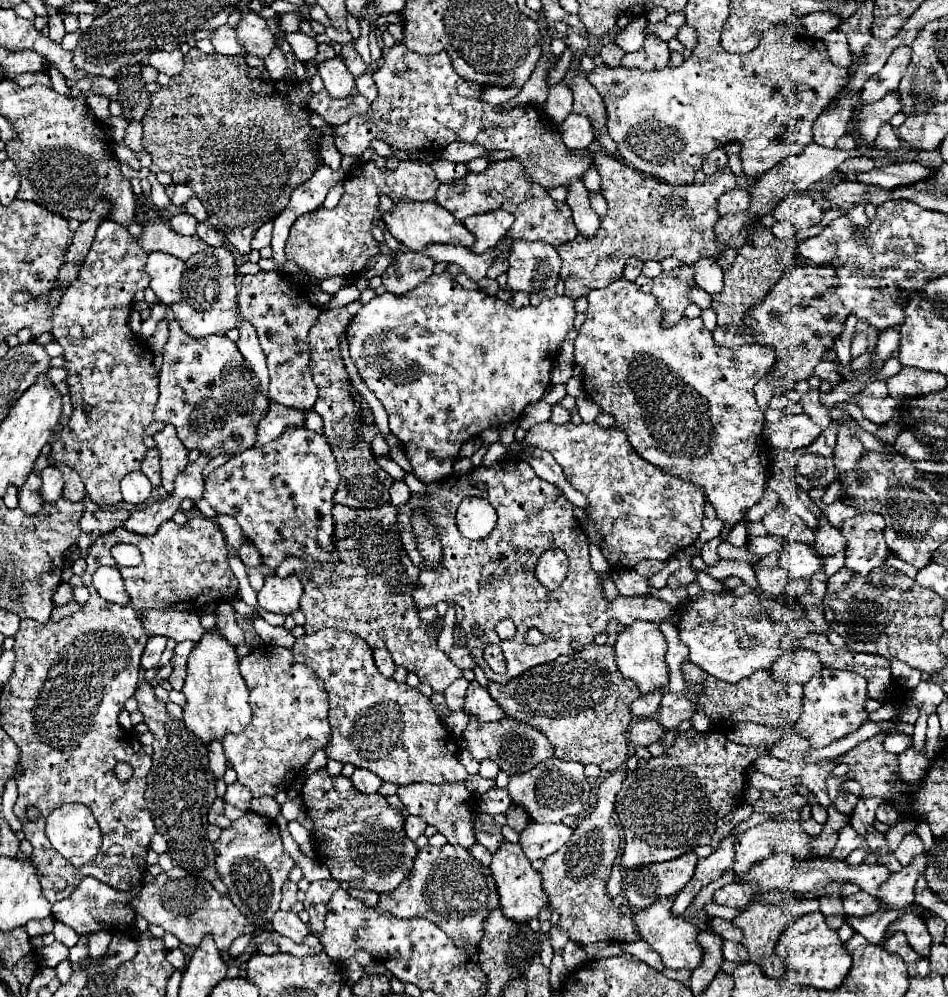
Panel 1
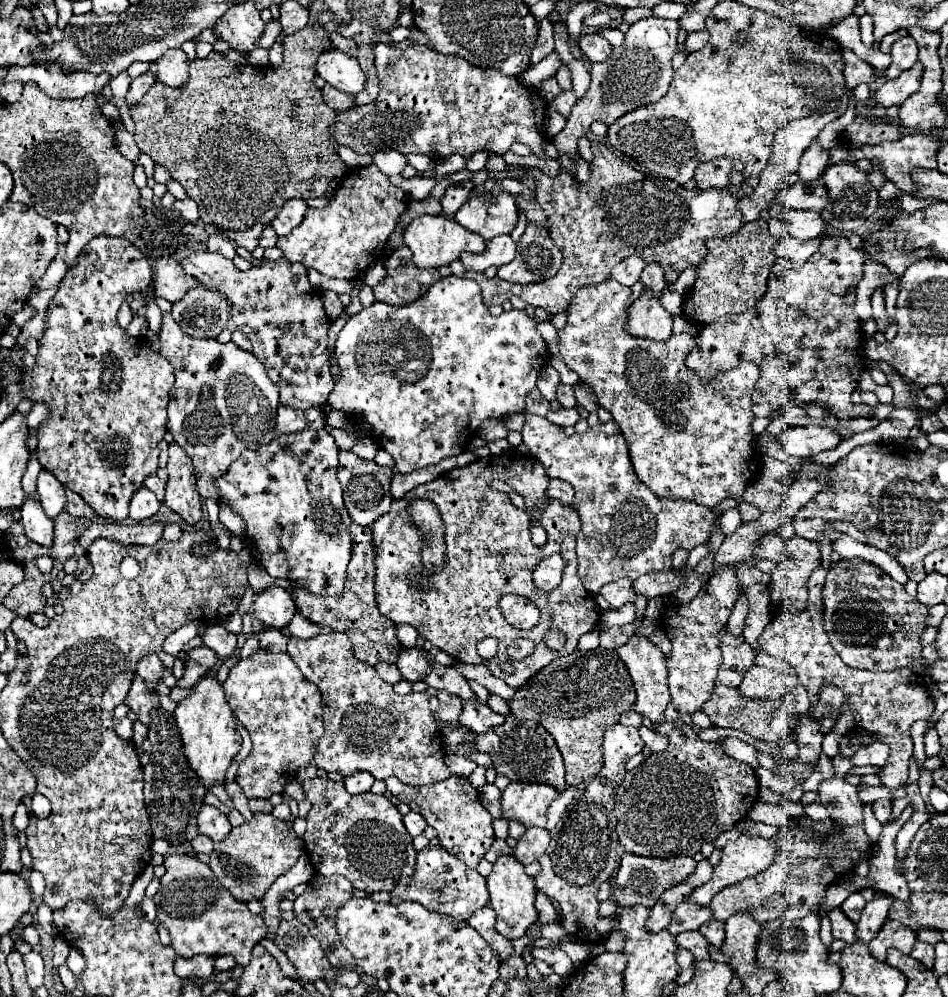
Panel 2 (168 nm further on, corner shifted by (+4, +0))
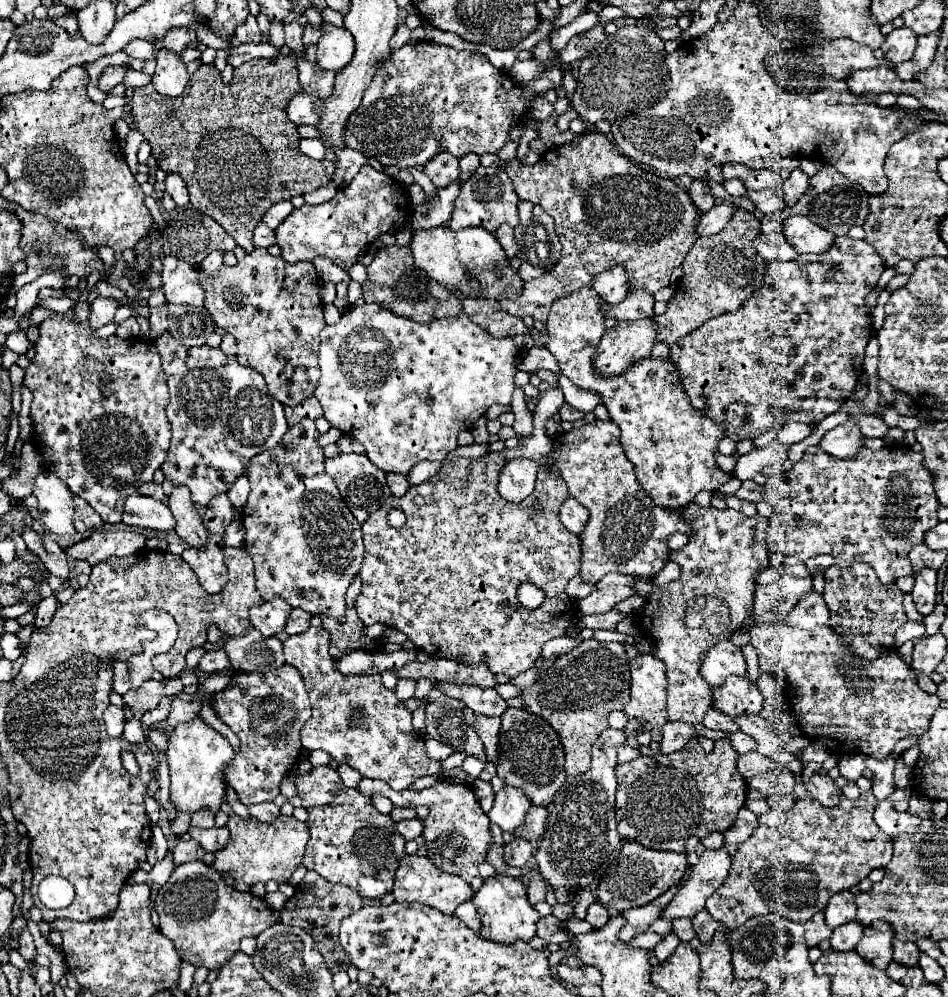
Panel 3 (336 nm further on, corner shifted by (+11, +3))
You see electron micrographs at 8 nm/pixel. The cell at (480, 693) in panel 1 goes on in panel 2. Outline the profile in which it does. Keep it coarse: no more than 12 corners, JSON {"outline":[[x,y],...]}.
{"outline":[[467,701],[459,723],[475,733],[505,723],[483,701]]}

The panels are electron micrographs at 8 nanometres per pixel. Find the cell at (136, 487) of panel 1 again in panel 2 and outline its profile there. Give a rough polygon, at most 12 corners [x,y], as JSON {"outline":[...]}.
{"outline":[[141,487],[129,505],[133,521],[145,521],[161,511],[161,501]]}

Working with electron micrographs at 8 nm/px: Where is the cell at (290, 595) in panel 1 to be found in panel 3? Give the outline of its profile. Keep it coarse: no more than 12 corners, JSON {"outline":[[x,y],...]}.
{"outline":[[280,596],[250,608],[262,636],[284,630],[290,606]]}

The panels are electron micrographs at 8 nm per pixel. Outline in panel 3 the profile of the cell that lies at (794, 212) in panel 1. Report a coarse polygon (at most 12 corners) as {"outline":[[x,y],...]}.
{"outline":[[788,216],[784,234],[798,254],[822,254],[834,242],[806,216]]}

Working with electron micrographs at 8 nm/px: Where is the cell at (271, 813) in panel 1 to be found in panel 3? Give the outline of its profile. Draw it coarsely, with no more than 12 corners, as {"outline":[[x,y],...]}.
{"outline":[[272,802],[248,806],[250,816],[272,822],[280,814]]}

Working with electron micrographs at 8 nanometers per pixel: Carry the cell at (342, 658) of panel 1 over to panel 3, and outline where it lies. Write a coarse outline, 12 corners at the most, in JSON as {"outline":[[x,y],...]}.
{"outline":[[330,632],[284,642],[324,750],[394,790],[436,774],[380,674],[342,674]]}

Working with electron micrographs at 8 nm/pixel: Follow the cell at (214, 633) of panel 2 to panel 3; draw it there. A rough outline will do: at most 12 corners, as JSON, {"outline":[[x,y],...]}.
{"outline":[[256,628],[226,640],[234,670],[268,672],[284,664],[282,642]]}

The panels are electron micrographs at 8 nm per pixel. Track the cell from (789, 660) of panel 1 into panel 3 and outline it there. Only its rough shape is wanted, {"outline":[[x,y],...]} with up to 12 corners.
{"outline":[[748,676],[712,688],[712,706],[726,716],[756,714],[762,694]]}

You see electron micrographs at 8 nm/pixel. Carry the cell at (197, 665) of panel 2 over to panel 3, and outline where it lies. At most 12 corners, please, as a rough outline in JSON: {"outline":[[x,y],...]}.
{"outline":[[222,650],[204,652],[198,670],[212,674],[230,660]]}

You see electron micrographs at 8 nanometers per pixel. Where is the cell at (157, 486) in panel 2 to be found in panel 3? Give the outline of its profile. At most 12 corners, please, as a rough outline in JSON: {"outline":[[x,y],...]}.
{"outline":[[144,482],[140,494],[164,500],[166,494],[158,482]]}

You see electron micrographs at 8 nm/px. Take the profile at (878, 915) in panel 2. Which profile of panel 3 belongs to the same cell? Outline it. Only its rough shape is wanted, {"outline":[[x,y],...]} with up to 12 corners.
{"outline":[[852,920],[834,930],[832,950],[854,950],[866,926]]}

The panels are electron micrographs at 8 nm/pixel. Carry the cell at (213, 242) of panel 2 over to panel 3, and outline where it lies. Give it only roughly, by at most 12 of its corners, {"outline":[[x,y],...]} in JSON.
{"outline":[[214,250],[202,260],[204,272],[216,272],[222,266],[222,250]]}

